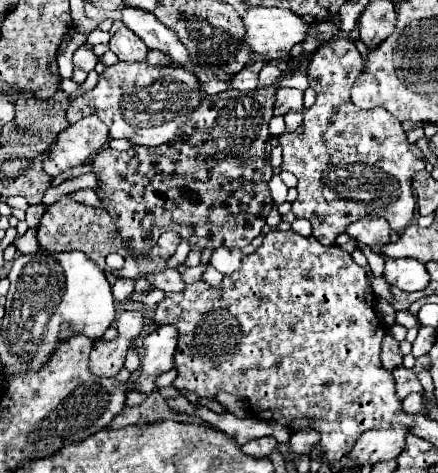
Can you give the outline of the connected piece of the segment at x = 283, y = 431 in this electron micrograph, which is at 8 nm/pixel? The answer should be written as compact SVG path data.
M175 397L175 399L167 399L167 403L171 405L171 409L175 411L183 411L183 413L189 413L189 415L197 415L201 417L203 421L215 425L219 431L231 435L235 439L237 445L243 445L247 443L249 439L253 437L273 437L279 445L287 445L289 437L291 437L291 431L275 421L259 421L255 417L245 417L245 419L239 419L231 413L225 413L225 415L217 415L213 413L211 409L207 407L195 407L193 403L189 403L185 397Z

